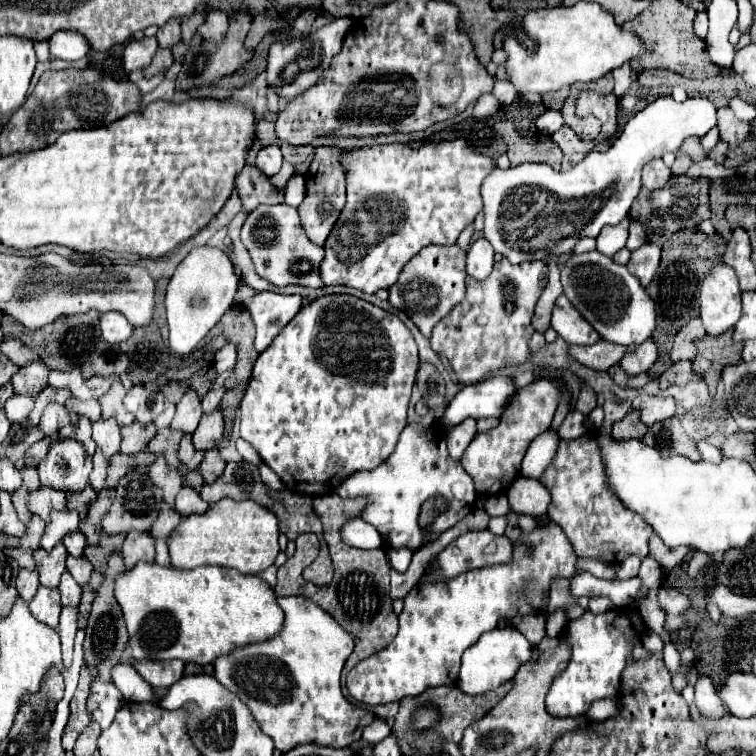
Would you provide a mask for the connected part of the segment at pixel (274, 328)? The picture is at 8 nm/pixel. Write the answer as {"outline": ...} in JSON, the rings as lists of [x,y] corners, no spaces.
{"outline":[[[262,291],[244,303],[244,309],[250,311],[256,325],[256,351],[262,353],[274,337],[294,319],[302,309],[304,297],[300,295],[278,295]]]}

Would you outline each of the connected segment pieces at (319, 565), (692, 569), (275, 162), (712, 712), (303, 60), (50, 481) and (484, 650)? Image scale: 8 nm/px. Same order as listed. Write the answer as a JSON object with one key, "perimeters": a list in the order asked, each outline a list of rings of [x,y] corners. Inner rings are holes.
{"perimeters":[[[[314,561],[310,567],[304,569],[304,579],[316,585],[328,585],[332,581],[332,575],[332,561]]],[[[696,551],[694,557],[692,557],[692,561],[690,561],[690,565],[688,565],[688,577],[694,579],[694,577],[708,565],[708,561],[710,561],[710,555],[708,555],[708,553]]],[[[268,145],[264,149],[258,151],[258,157],[256,157],[256,167],[266,175],[266,177],[272,177],[280,171],[282,167],[282,153],[280,153],[280,147],[278,145]]],[[[700,677],[696,681],[696,705],[706,719],[722,719],[726,715],[726,707],[722,705],[716,687],[708,677]]],[[[344,17],[344,19],[334,19],[330,23],[326,23],[322,29],[310,33],[306,39],[296,39],[290,43],[274,43],[270,47],[270,55],[268,55],[268,85],[286,101],[294,99],[296,95],[304,93],[306,89],[310,89],[312,85],[318,83],[318,79],[322,77],[322,73],[330,67],[332,57],[340,51],[342,39],[346,35],[346,31],[350,29],[352,19]]],[[[60,439],[50,445],[48,455],[38,463],[42,485],[60,491],[82,491],[88,483],[92,461],[82,443],[74,439]]],[[[498,627],[492,633],[484,633],[484,637],[480,637],[480,641],[476,641],[476,645],[472,645],[472,649],[464,651],[462,655],[458,687],[466,695],[478,695],[496,689],[502,683],[514,679],[520,665],[524,665],[530,655],[532,655],[532,645],[514,627]]]]}

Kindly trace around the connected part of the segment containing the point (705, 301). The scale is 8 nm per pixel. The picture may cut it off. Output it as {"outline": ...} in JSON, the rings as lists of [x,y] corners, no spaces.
{"outline":[[[718,263],[700,285],[700,319],[708,335],[716,337],[740,319],[740,287],[730,265]]]}

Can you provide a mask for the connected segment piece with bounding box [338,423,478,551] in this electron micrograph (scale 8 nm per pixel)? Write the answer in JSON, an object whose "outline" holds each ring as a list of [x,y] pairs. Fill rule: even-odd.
{"outline":[[[408,423],[406,429],[400,435],[396,451],[380,467],[376,467],[372,471],[360,471],[360,473],[354,473],[352,477],[348,477],[338,487],[338,495],[342,499],[352,499],[352,497],[358,497],[358,495],[368,497],[370,505],[364,509],[362,519],[366,523],[374,525],[388,545],[392,545],[392,547],[408,547],[412,551],[418,551],[424,545],[424,541],[422,541],[424,535],[422,535],[422,529],[418,525],[418,515],[420,515],[420,507],[422,507],[422,503],[426,499],[436,497],[436,495],[442,495],[442,497],[448,499],[448,503],[450,503],[448,511],[438,515],[436,521],[432,523],[432,527],[428,529],[432,533],[444,533],[446,529],[454,527],[462,517],[466,517],[472,511],[472,507],[476,503],[476,497],[478,497],[476,489],[474,489],[474,483],[472,483],[472,477],[464,471],[460,461],[454,461],[448,455],[448,451],[446,451],[446,437],[442,435],[442,431],[438,427],[424,427],[420,423]]]}

